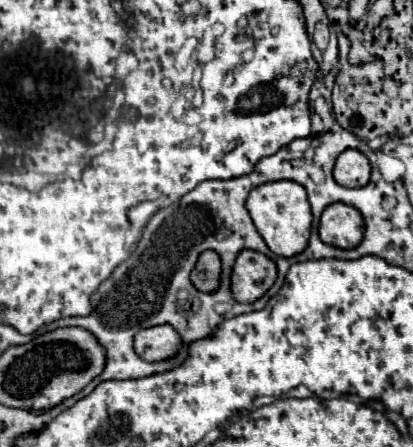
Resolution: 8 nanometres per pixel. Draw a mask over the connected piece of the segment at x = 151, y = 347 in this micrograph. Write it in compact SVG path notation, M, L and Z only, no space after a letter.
M168 324L144 328L134 336L134 352L148 362L166 360L174 356L178 348L180 348L180 336Z

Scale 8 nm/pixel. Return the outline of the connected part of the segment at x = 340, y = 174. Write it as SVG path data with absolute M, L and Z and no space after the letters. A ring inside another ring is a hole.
M346 150L338 156L334 166L334 180L346 188L366 186L370 180L370 162L358 150Z

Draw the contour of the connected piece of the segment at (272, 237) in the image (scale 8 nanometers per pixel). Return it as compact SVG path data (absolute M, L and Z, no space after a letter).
M276 180L276 182L266 182L262 186L256 186L246 200L246 208L252 216L258 232L262 234L264 242L268 244L268 248L274 254L290 258L306 248L308 236L310 236L312 212L310 212L306 190L298 182Z

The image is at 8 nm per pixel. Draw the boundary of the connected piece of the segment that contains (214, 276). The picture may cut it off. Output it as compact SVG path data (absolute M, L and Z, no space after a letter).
M206 250L200 254L192 274L192 284L200 290L200 292L212 292L218 288L218 280L220 280L220 256L212 250Z

